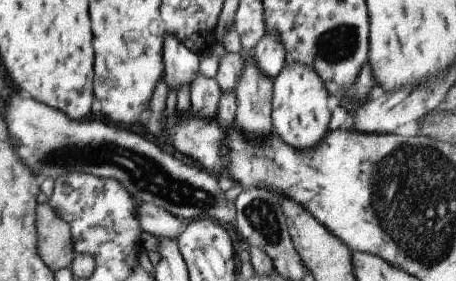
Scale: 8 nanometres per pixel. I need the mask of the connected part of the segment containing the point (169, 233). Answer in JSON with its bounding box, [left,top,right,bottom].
[136,202,182,239]

